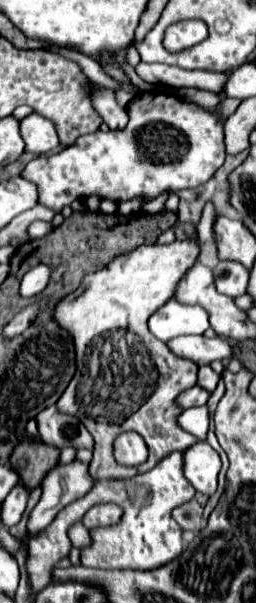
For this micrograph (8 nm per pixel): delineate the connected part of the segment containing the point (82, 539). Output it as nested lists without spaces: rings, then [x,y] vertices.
[[[74,524],[74,528],[70,528],[70,540],[72,540],[72,544],[78,550],[82,550],[82,548],[86,548],[86,546],[92,544],[90,532],[84,528],[84,524]]]

